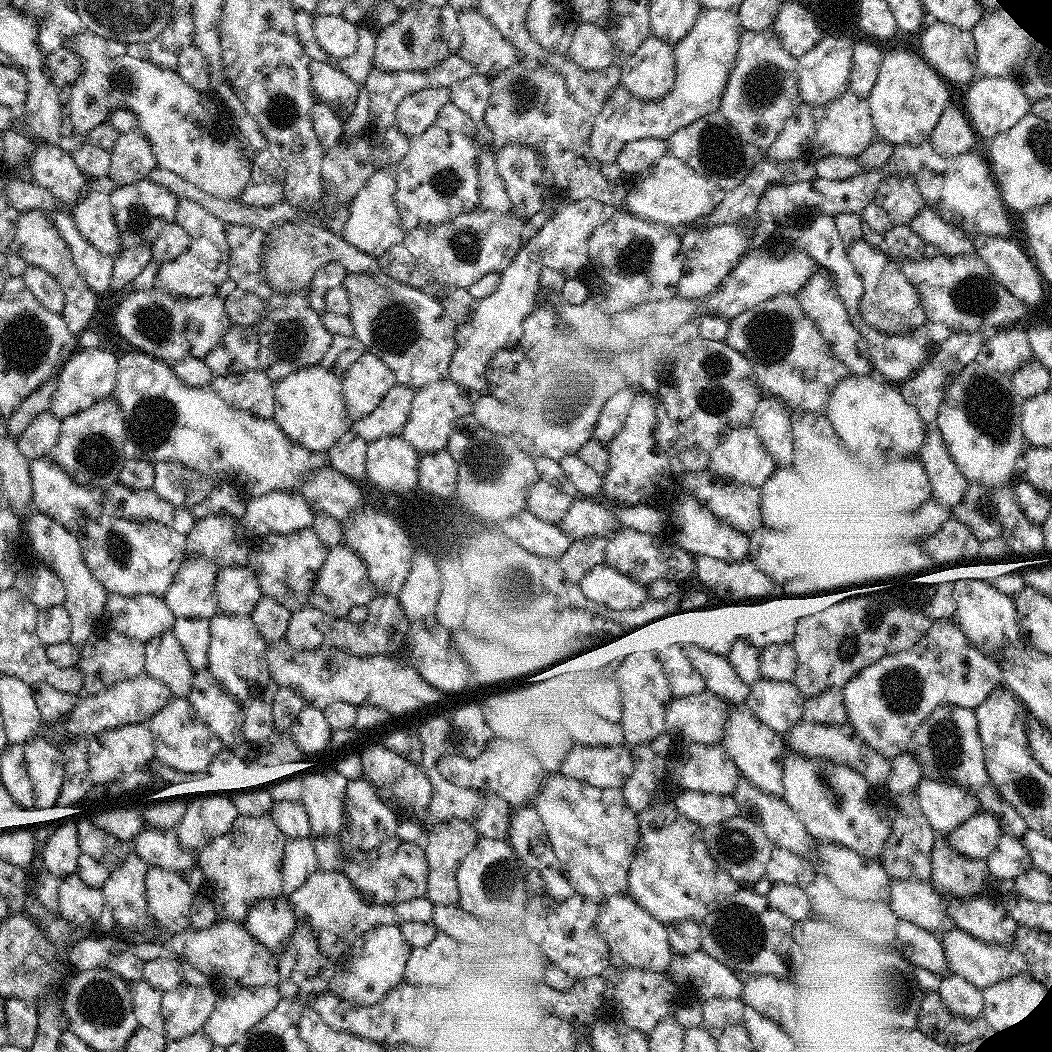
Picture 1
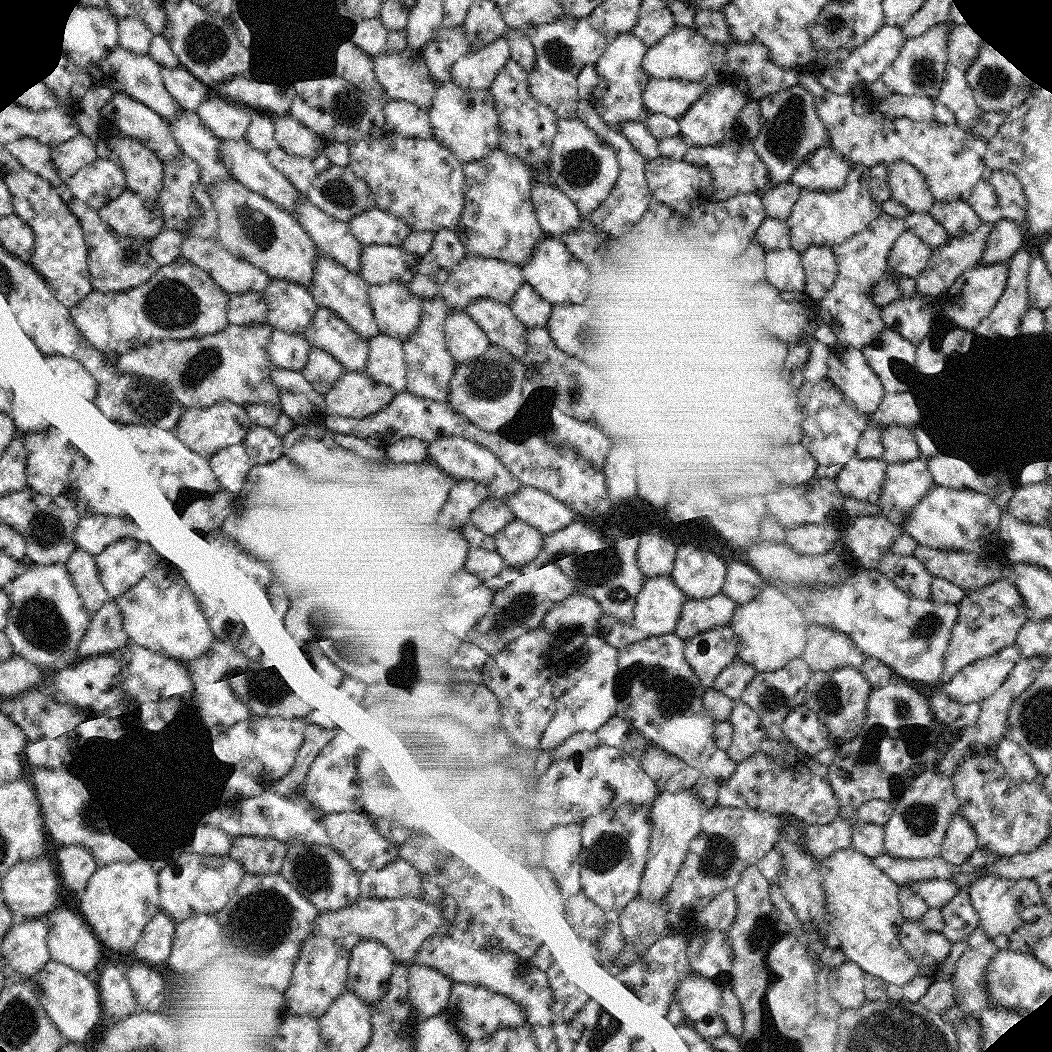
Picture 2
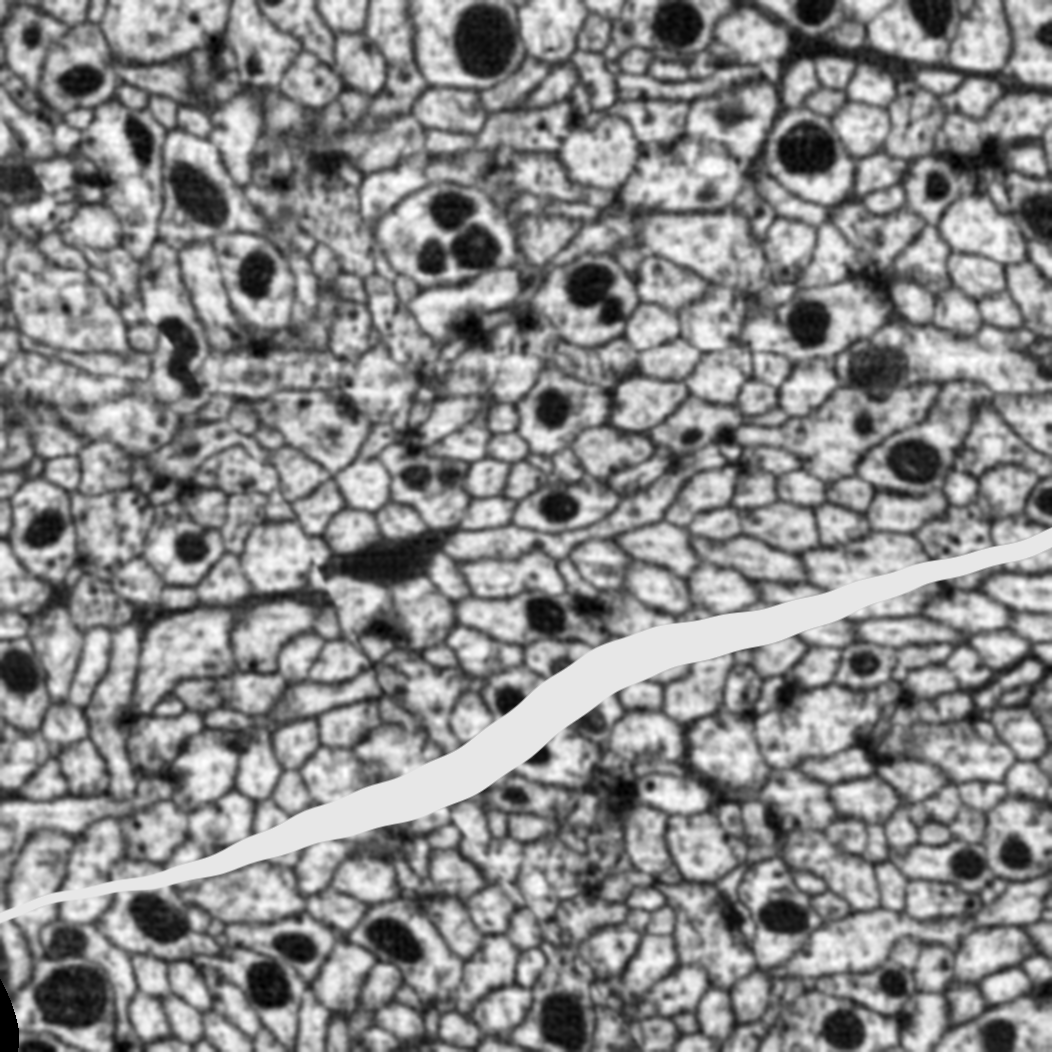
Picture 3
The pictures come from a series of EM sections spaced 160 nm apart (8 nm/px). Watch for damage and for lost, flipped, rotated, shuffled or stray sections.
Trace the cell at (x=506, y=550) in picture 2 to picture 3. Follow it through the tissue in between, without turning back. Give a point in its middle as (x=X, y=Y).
(x=486, y=477)

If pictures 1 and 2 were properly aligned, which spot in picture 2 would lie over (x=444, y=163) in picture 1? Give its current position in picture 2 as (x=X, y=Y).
(x=601, y=872)

